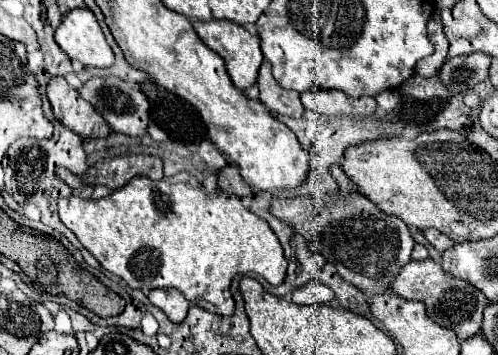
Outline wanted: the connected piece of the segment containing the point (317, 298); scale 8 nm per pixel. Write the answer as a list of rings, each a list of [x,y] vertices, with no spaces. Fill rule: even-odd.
[[[310,281],[292,293],[292,301],[298,305],[322,305],[322,303],[330,303],[332,297],[334,291],[320,281]]]

